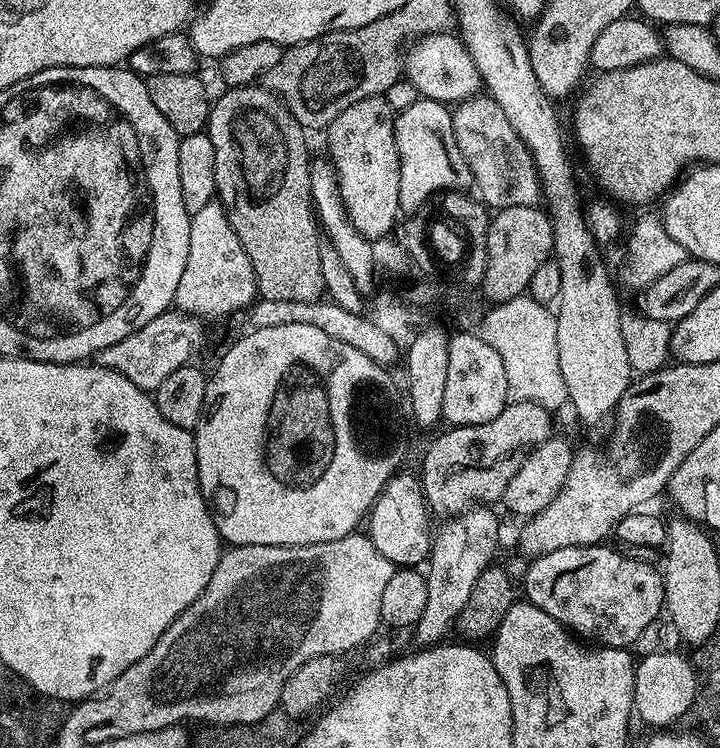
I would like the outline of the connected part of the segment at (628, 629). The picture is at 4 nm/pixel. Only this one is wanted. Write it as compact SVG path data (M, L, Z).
M607 543L581 544L559 548L545 556L537 556L524 572L524 592L529 604L546 610L550 618L564 625L569 632L588 642L610 648L628 648L651 626L664 608L664 577L648 564L623 556Z

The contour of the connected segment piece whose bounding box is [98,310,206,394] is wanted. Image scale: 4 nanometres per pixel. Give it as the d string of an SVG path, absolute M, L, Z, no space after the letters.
M169 310L158 314L154 322L146 322L142 330L134 330L130 338L122 338L122 342L114 342L106 350L102 350L98 357L98 364L102 368L113 368L118 374L130 378L134 386L143 392L155 393L158 386L169 374L174 374L184 364L193 363L204 344L205 321L199 316L187 316L179 310Z

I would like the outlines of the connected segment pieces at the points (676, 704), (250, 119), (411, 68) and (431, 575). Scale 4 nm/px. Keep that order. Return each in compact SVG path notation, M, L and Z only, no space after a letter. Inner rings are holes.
M652 652L649 656L639 657L636 673L634 674L634 702L632 707L637 717L641 716L648 724L653 724L653 729L664 730L675 720L680 720L684 715L692 712L692 703L695 702L698 689L696 672L692 668L692 661L687 655L680 652Z
M263 86L247 88L229 87L220 97L215 97L208 113L207 134L210 142L214 142L214 178L216 179L216 195L221 204L228 209L228 221L234 226L234 234L238 234L238 242L242 242L242 250L246 250L246 258L250 258L250 266L256 275L256 287L259 295L265 300L281 300L282 302L312 302L325 295L324 279L322 278L322 262L320 261L321 233L318 231L316 214L312 206L310 194L310 151L306 130L290 114L290 110L274 93Z
M451 31L435 32L421 36L407 49L404 58L403 75L412 83L414 90L426 100L436 100L439 104L455 106L481 91L478 66L470 58L468 47L459 35Z
M475 506L460 515L451 517L441 532L435 533L432 550L426 561L426 610L422 610L422 618L414 625L416 640L420 646L435 646L445 639L449 631L453 631L456 619L462 614L462 606L470 598L470 590L474 590L474 582L478 582L480 575L493 563L492 555L496 552L496 539L500 536L500 524L496 521L493 509L488 506Z

